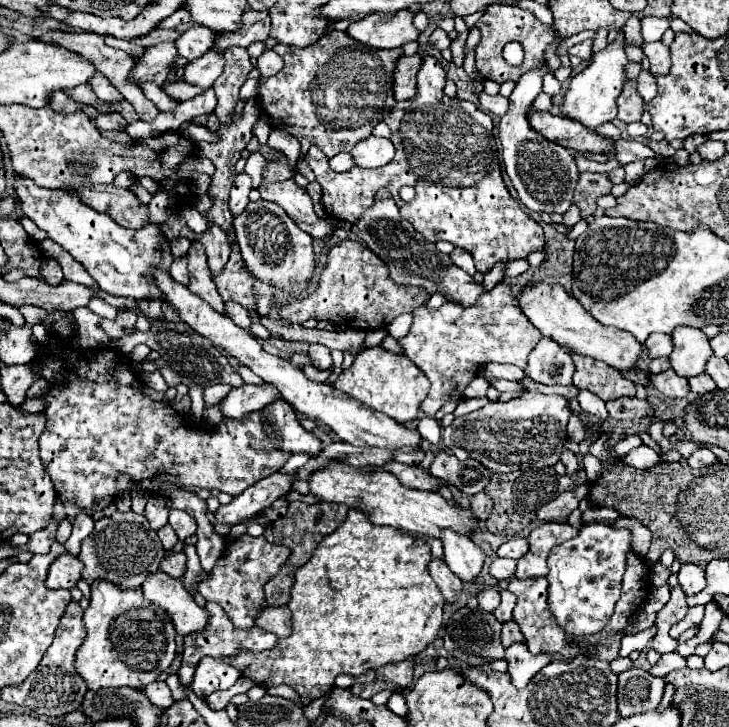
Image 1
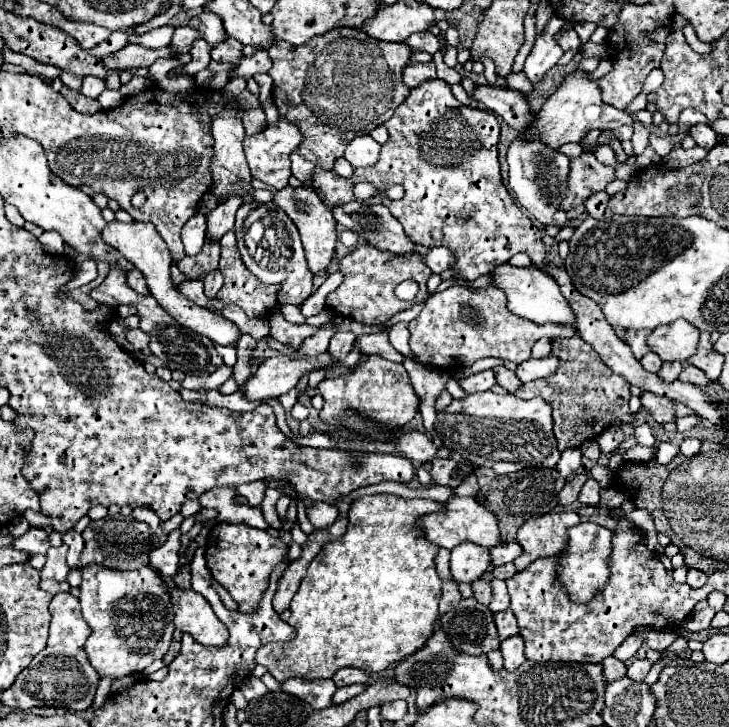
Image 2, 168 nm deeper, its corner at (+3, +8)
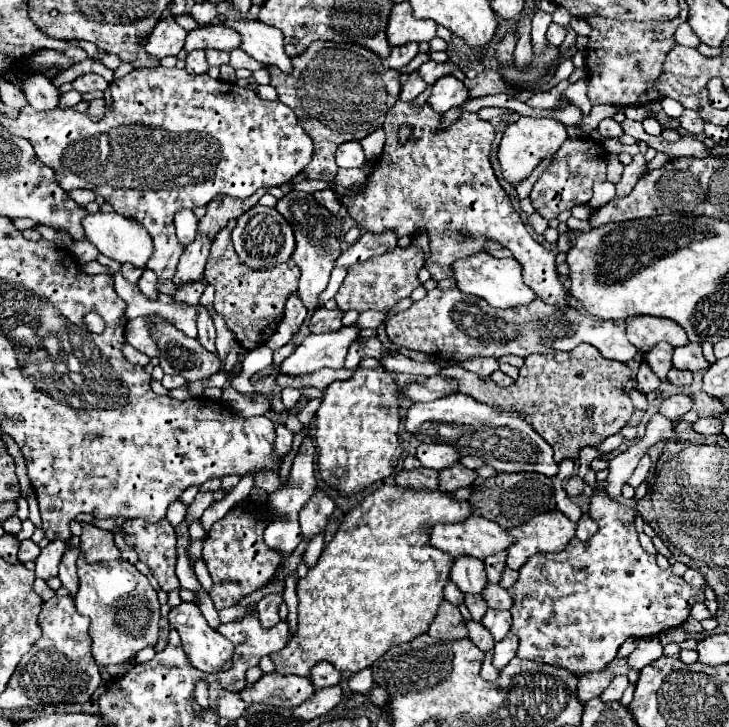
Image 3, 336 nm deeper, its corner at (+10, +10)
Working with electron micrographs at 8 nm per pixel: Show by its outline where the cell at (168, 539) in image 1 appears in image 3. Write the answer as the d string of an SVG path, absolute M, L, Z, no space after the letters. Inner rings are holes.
M176 499L176 501L174 501L170 507L168 507L168 515L166 515L168 523L176 527L178 523L182 523L182 521L184 521L186 511L188 511L188 505L184 505L180 499Z

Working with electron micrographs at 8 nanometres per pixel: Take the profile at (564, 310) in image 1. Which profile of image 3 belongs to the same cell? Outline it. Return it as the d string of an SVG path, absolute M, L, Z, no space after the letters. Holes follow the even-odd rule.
M486 251L462 257L458 261L452 263L452 273L454 273L454 281L456 287L462 293L470 293L476 297L486 299L492 307L516 307L516 305L526 305L528 301L536 299L536 293L532 293L532 289L528 285L524 285L522 281L522 267L516 259L496 259Z

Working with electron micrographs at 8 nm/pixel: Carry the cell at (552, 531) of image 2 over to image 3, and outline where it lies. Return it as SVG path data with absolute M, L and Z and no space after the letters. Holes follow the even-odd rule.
M558 509L536 515L534 519L530 519L528 523L520 525L520 527L512 527L508 531L512 537L516 537L516 543L508 547L508 567L510 569L520 569L532 555L536 553L558 553L560 549L564 549L568 545L568 541L574 537L576 533L576 525Z

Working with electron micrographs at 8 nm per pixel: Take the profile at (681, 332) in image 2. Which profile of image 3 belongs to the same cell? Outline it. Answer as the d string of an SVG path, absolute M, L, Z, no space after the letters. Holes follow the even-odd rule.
M634 315L626 319L626 337L628 341L642 353L652 349L658 341L666 341L672 347L682 347L688 343L686 333L668 319L650 317L650 315Z

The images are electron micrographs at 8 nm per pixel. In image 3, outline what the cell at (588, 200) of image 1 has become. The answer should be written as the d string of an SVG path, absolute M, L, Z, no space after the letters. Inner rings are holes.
M589 136L568 138L554 155L550 165L544 169L540 179L534 183L530 199L534 209L550 221L556 219L562 211L568 211L576 205L586 205L592 197L592 185L596 181L606 181L606 149L602 147L602 143Z

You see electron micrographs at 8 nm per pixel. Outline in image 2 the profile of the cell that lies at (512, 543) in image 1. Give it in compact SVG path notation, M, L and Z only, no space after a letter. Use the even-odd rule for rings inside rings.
M517 541L511 543L501 543L497 547L491 547L491 561L493 565L503 565L509 563L513 559L517 559L521 555L521 545Z

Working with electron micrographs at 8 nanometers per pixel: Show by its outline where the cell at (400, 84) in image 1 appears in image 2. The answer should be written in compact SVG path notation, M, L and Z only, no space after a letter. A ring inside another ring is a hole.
M407 63L403 69L403 83L407 87L417 87L425 79L435 79L435 63Z

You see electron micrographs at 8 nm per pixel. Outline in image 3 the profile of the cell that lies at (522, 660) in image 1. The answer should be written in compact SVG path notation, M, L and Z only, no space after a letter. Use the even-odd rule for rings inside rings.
M508 633L494 647L494 665L496 665L496 669L504 669L510 663L510 659L516 655L516 651L518 651L518 637L514 633Z

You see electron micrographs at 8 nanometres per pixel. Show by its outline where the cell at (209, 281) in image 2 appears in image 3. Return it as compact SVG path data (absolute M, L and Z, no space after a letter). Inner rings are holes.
M198 305L198 317L196 317L196 321L198 321L198 341L200 341L200 345L208 353L214 353L218 357L218 351L216 351L216 345L214 345L214 341L216 341L214 323L210 319L210 313L202 305Z

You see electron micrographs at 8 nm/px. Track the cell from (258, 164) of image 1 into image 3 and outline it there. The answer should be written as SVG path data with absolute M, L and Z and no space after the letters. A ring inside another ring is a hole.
M234 49L234 51L230 53L230 65L232 65L234 69L244 67L244 69L250 69L250 71L256 71L256 69L262 69L262 67L264 67L264 65L260 65L256 59L252 59L248 53L244 53L242 49Z

